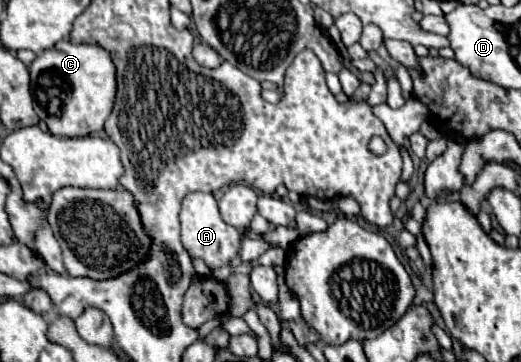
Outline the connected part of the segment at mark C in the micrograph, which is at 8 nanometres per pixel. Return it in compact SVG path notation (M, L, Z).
M64 39L54 51L40 53L30 65L30 93L34 111L46 121L50 133L62 137L94 135L102 131L114 107L116 65L104 47Z

